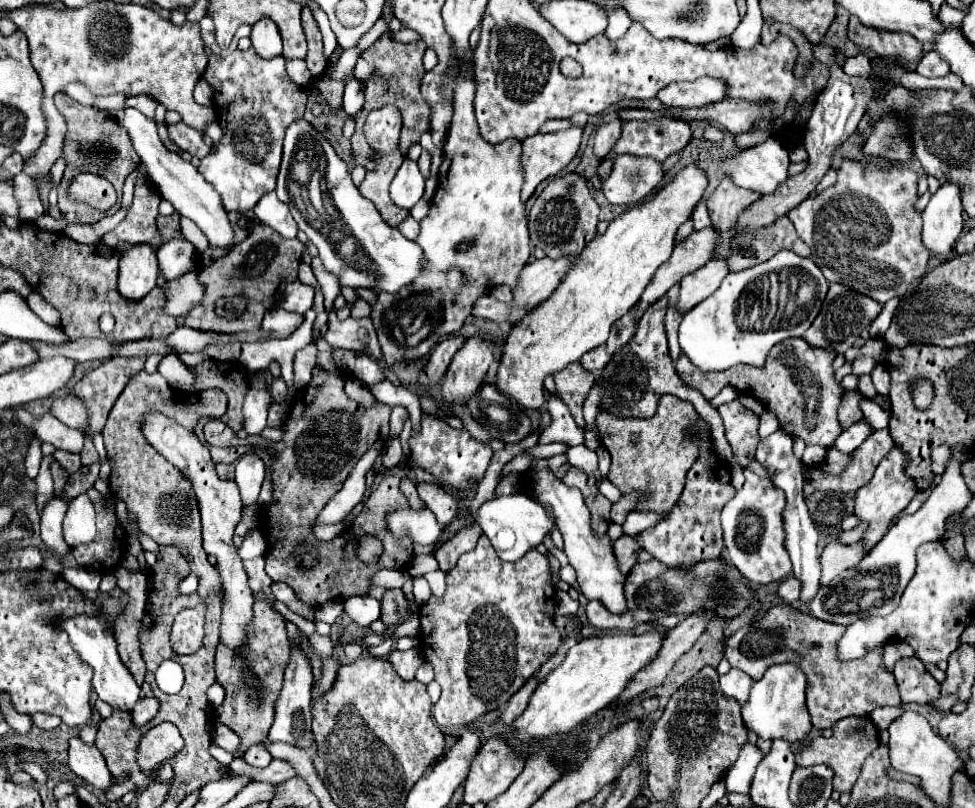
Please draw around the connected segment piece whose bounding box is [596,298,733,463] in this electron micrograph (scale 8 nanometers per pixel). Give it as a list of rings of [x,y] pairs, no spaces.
[[[660,298],[640,318],[632,340],[616,356],[612,356],[612,360],[596,374],[596,380],[600,380],[598,384],[600,384],[600,394],[602,394],[600,410],[602,412],[610,410],[610,414],[618,418],[652,418],[656,412],[658,398],[662,394],[674,394],[694,404],[696,412],[710,425],[717,456],[730,463],[733,453],[717,409],[712,408],[709,401],[704,400],[702,394],[698,394],[698,390],[686,388],[686,384],[680,382],[674,370],[672,358],[668,354],[668,344],[666,344],[664,314],[666,314],[666,298]]]

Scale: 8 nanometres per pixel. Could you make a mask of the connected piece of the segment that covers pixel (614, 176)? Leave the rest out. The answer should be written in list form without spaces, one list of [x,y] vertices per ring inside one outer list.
[[[616,156],[610,176],[602,180],[602,190],[610,204],[632,206],[652,194],[662,178],[662,162],[654,158]]]

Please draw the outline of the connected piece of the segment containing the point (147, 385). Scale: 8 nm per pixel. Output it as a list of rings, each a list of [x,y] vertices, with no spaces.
[[[140,370],[124,388],[120,398],[110,410],[106,426],[102,430],[104,446],[108,452],[108,462],[112,466],[110,472],[110,492],[122,498],[138,516],[138,526],[144,534],[148,534],[156,544],[162,546],[176,546],[188,560],[190,570],[200,576],[198,594],[204,598],[212,590],[222,594],[222,584],[218,570],[208,562],[206,552],[202,548],[202,526],[200,526],[200,512],[192,492],[190,482],[176,470],[164,456],[160,456],[142,436],[140,432],[140,416],[150,410],[158,410],[170,418],[176,418],[188,430],[194,430],[200,418],[220,418],[226,412],[228,398],[222,390],[212,388],[196,394],[186,392],[172,392],[166,380],[156,374],[146,374]]]

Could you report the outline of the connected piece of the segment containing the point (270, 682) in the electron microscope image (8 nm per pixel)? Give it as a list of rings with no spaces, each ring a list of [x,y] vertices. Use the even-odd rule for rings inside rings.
[[[254,602],[254,620],[248,634],[246,646],[238,652],[228,650],[224,644],[216,648],[216,676],[226,690],[226,700],[218,708],[218,722],[226,724],[242,738],[242,754],[268,736],[274,722],[274,702],[280,696],[282,674],[290,654],[286,620],[266,602]]]

